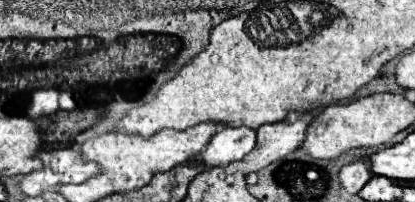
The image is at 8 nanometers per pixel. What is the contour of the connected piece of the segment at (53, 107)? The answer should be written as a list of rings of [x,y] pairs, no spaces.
[[[43,88],[43,90],[33,92],[27,116],[37,118],[37,116],[53,114],[53,112],[57,112],[57,108],[59,108],[59,90],[57,88]]]

